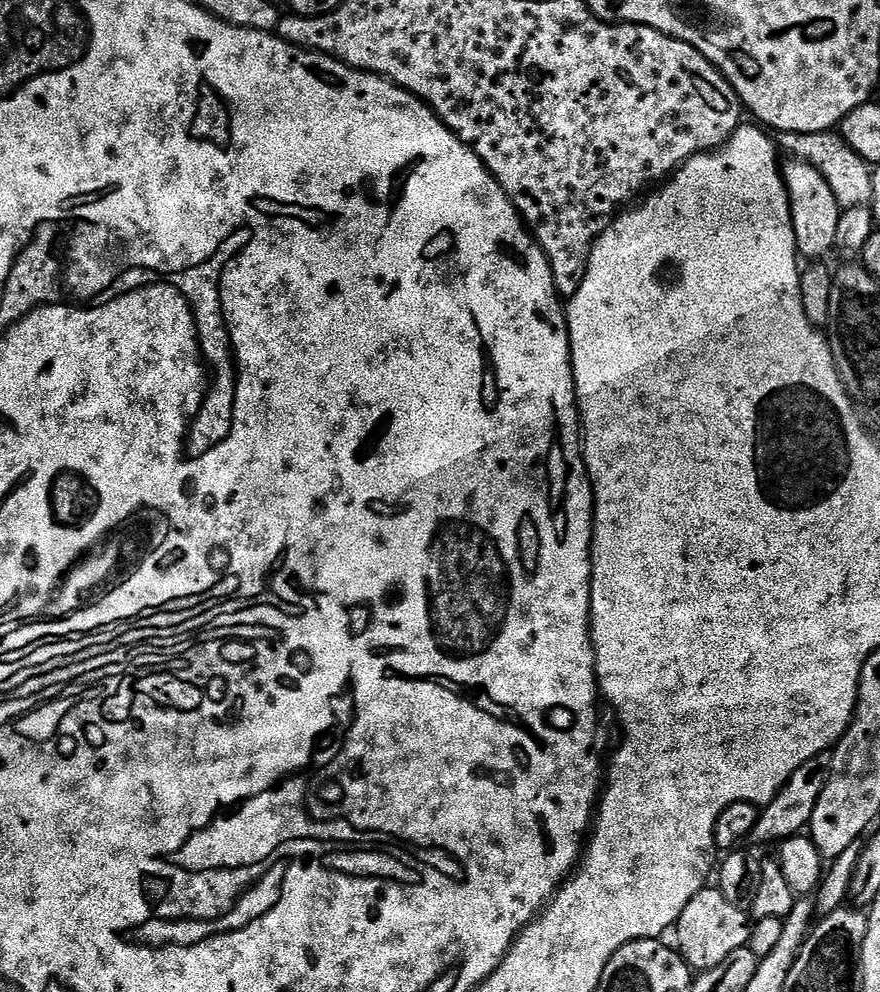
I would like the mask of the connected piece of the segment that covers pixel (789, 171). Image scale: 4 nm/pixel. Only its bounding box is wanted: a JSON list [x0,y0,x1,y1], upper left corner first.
[782,158,842,262]

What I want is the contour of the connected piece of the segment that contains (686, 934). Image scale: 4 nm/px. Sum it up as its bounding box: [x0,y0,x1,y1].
[674,886,752,973]

